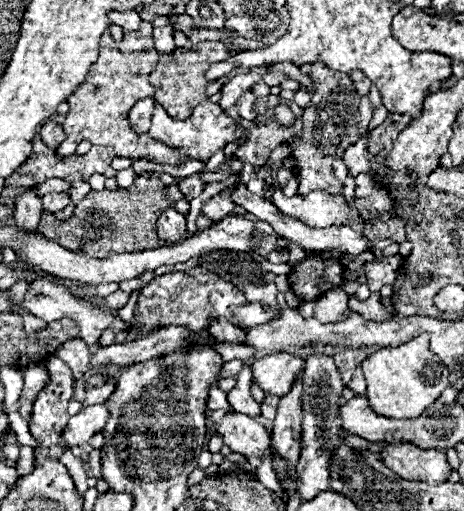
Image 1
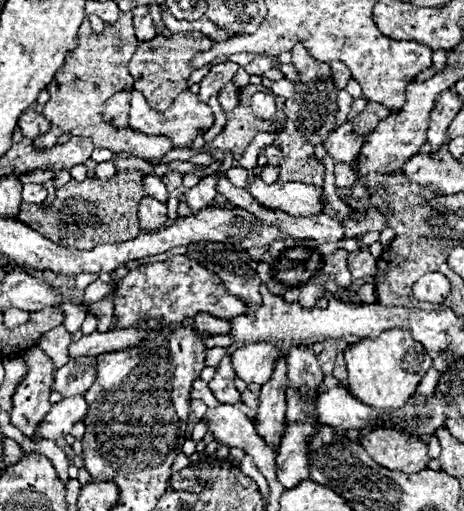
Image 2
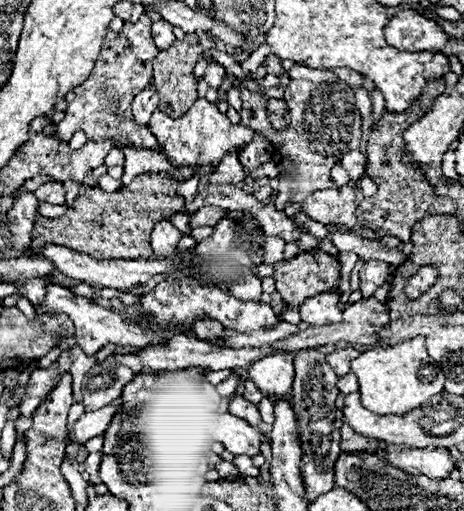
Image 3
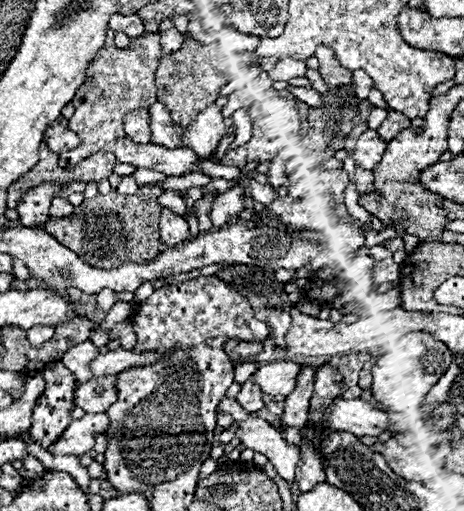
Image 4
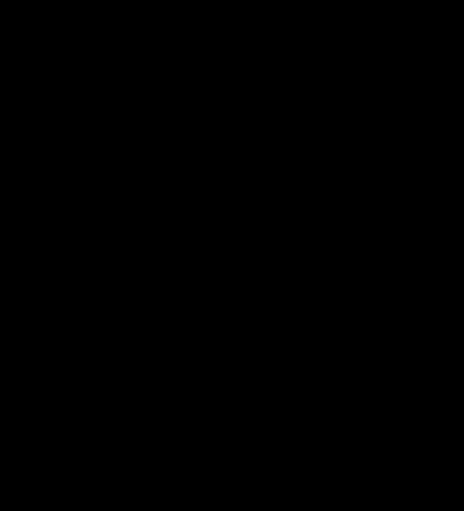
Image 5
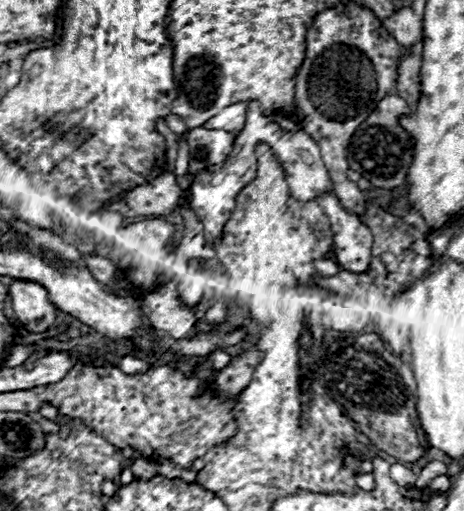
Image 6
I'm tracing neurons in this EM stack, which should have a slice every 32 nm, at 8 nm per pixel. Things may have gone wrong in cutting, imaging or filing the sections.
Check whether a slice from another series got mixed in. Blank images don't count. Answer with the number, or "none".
6

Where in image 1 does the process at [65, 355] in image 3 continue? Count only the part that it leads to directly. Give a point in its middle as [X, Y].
[35, 379]

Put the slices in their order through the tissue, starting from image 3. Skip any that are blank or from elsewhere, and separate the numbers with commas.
3, 1, 2, 4

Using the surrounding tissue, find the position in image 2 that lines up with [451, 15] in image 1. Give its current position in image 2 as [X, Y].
[430, 3]

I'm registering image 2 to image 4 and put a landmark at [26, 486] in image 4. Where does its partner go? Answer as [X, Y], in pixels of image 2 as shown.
[8, 470]

